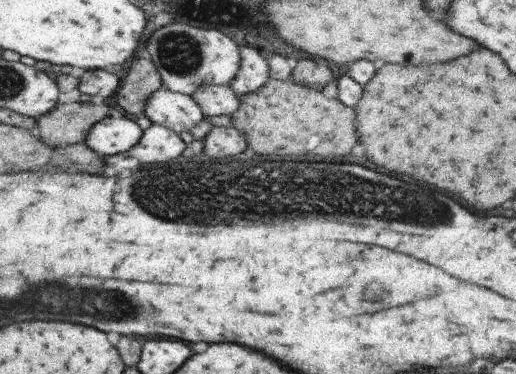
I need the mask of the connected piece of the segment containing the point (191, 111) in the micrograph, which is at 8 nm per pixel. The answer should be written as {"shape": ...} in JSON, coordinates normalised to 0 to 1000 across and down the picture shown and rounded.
{"shape":[[[324,233],[308,235],[289,259],[279,307],[293,329],[318,334],[343,356],[370,350],[399,310],[374,257]]]}

